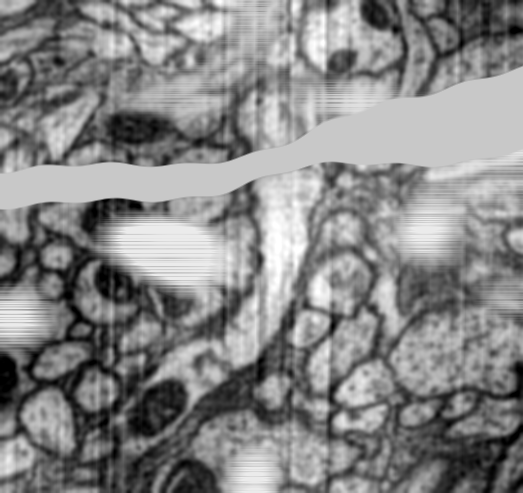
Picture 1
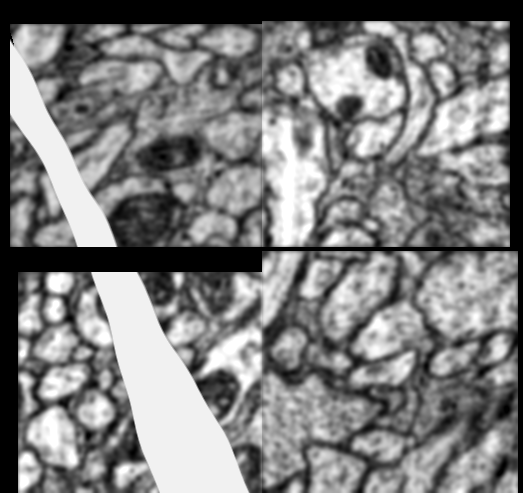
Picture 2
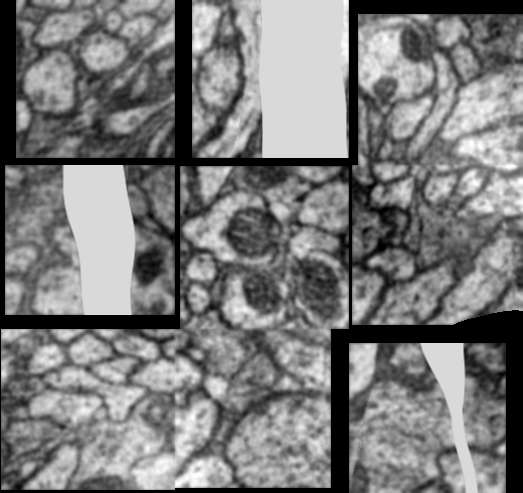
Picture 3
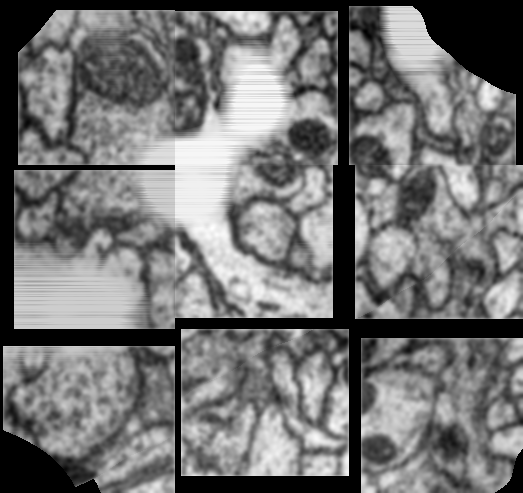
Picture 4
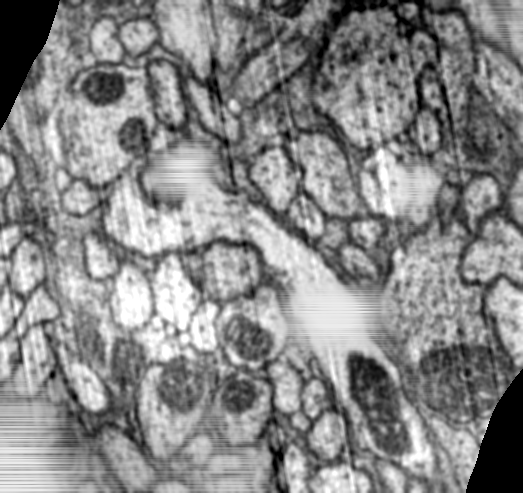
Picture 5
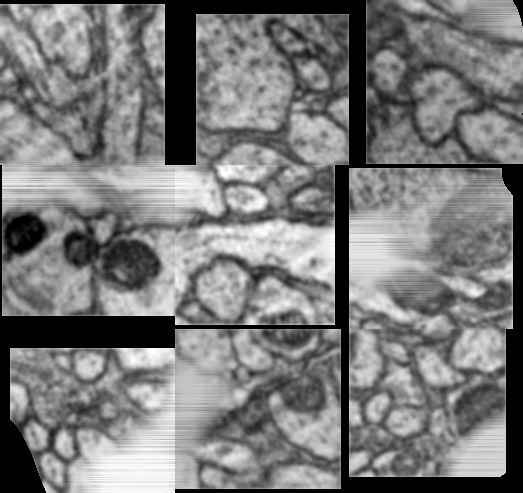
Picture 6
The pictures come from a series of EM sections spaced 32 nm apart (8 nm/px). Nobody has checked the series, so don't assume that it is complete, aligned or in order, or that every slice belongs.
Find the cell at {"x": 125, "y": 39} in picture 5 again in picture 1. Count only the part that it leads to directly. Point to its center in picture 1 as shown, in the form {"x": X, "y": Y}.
{"x": 445, "y": 35}

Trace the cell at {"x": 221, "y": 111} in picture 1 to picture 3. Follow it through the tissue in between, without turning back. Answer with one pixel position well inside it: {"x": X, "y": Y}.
{"x": 162, "y": 478}

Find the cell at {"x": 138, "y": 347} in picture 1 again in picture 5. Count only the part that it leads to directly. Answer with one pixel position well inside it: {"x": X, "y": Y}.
{"x": 288, "y": 385}

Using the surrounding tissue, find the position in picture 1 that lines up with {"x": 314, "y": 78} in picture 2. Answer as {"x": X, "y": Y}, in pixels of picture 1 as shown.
{"x": 306, "y": 38}

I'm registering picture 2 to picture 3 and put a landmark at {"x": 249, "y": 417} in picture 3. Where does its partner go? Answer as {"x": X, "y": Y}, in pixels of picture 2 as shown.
{"x": 436, "y": 265}

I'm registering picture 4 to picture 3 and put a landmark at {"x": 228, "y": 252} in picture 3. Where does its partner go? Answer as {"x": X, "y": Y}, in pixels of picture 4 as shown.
{"x": 363, "y": 130}

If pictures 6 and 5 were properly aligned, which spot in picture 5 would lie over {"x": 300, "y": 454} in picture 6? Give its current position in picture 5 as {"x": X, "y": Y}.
{"x": 135, "y": 432}

